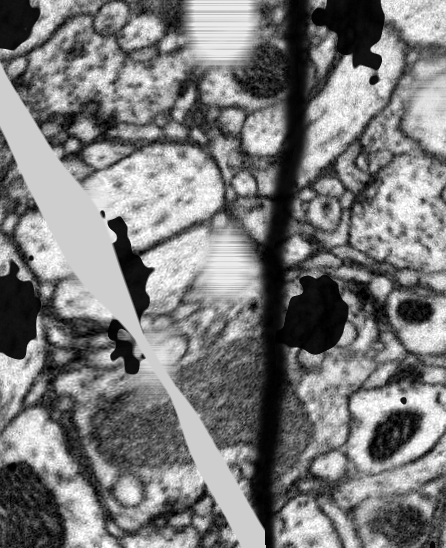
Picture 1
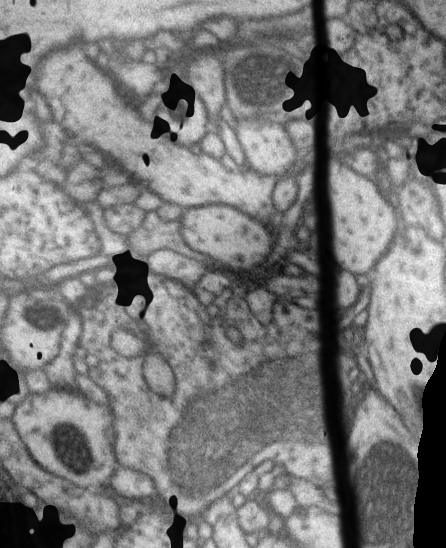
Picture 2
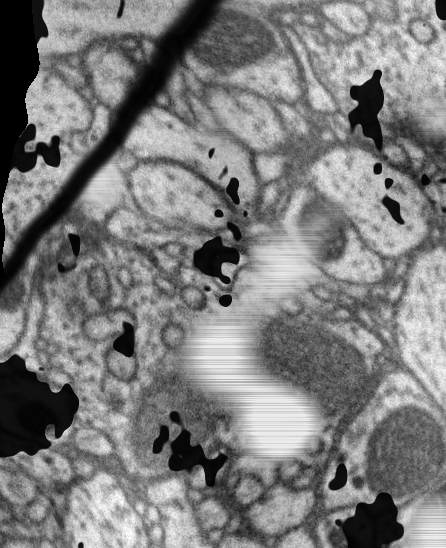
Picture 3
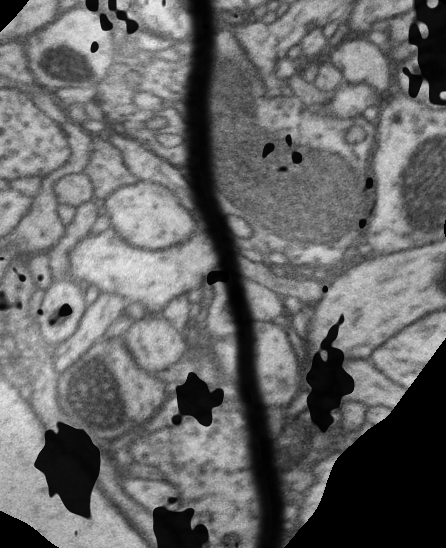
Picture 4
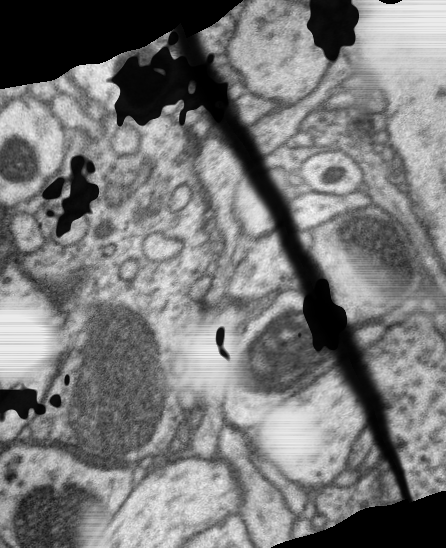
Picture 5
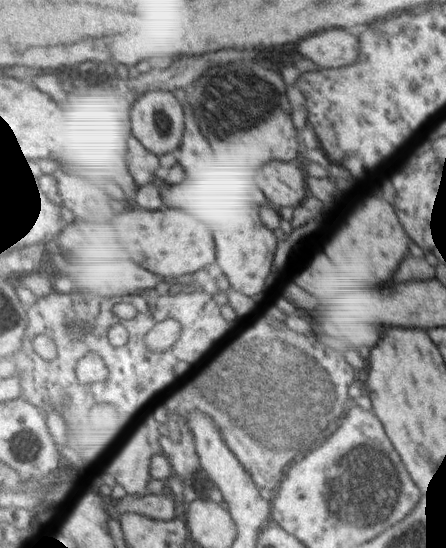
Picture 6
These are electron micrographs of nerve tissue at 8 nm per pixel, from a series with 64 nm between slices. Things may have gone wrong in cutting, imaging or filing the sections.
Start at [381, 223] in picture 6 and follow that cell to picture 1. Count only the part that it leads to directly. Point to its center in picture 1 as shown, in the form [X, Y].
[176, 183]

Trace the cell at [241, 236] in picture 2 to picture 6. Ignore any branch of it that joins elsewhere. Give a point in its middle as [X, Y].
[170, 243]

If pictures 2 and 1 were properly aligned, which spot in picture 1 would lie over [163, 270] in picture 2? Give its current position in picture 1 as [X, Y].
[304, 259]

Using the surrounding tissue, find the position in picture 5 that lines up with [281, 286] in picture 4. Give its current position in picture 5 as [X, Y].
[214, 418]

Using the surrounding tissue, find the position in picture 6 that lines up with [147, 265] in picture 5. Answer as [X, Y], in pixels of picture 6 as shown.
[174, 353]

